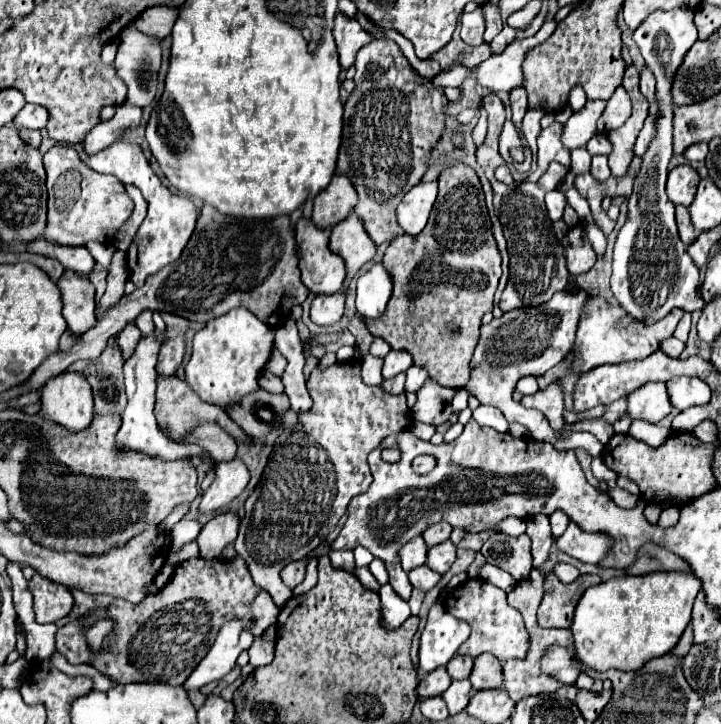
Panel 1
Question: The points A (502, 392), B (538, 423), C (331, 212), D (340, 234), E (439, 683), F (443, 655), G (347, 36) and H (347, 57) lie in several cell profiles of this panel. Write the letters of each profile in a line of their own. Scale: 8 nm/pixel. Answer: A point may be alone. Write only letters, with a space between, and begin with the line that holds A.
A B
C
D
E
F
G H

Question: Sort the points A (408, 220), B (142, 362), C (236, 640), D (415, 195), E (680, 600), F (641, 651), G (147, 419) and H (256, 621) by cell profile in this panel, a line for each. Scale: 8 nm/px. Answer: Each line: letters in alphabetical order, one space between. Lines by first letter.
A D
B G
C
E F
H

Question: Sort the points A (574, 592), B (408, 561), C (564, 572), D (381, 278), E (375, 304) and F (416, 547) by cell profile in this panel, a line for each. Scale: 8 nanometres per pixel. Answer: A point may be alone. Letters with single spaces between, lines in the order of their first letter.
A
B F
C
D E

